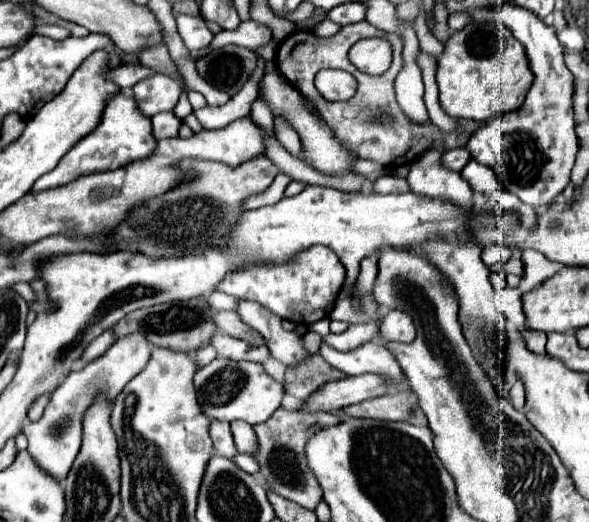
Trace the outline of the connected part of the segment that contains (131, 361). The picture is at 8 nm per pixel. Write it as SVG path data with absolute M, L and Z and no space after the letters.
M136 332L126 334L126 336L118 338L100 358L96 358L90 364L86 364L84 368L72 372L54 390L42 418L38 422L28 422L24 426L24 434L28 438L28 452L38 462L38 466L42 466L42 470L46 470L48 474L52 474L58 480L66 478L66 474L78 454L80 440L82 440L82 426L80 426L82 410L86 410L86 406L90 406L90 402L94 402L94 398L100 392L106 392L106 396L110 400L114 400L116 394L120 394L122 388L138 372L144 370L148 358L150 358L150 342L146 338L142 338L142 334L136 334Z

